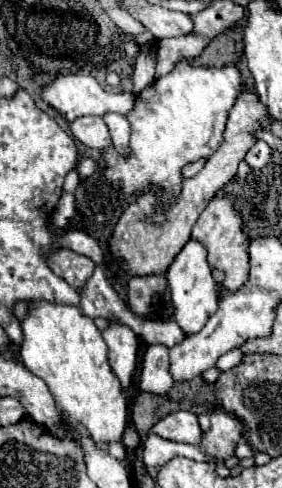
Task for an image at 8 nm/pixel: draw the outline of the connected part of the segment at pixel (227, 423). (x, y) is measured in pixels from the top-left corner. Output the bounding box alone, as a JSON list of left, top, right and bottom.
[200,413,246,459]

